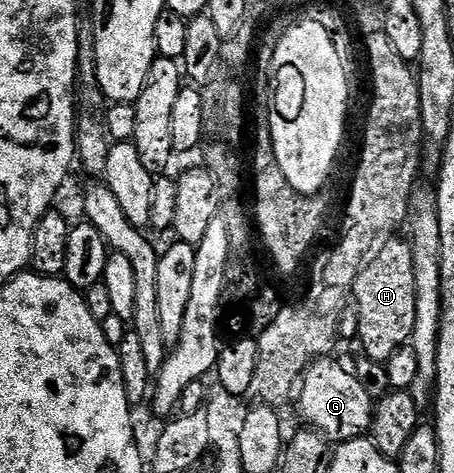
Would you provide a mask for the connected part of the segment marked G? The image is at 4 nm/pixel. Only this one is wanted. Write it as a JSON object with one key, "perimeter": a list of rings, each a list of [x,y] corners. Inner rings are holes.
{"perimeter":[[[317,358],[304,369],[298,385],[300,416],[311,431],[320,433],[329,442],[361,439],[372,427],[374,401],[358,383],[355,371],[343,368],[332,358]]]}

